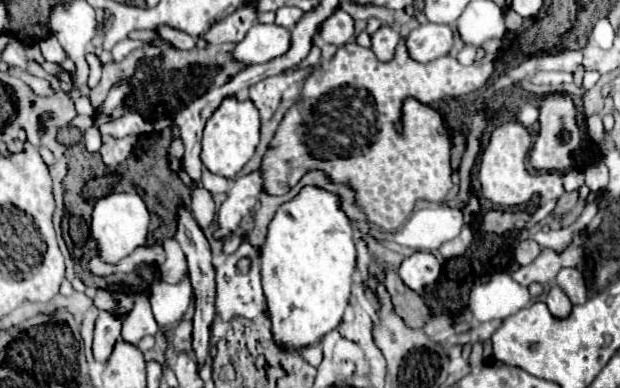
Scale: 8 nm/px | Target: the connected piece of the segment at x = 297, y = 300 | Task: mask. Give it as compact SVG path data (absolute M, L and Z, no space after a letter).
M303 187L293 201L277 209L261 249L261 281L271 333L281 349L299 351L317 345L341 323L351 295L355 255L353 229L333 193Z

